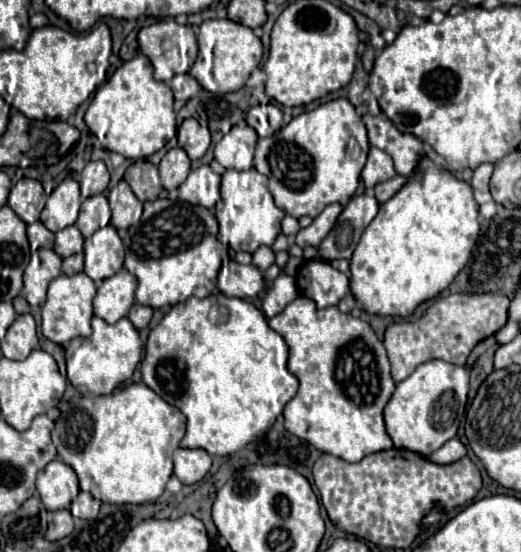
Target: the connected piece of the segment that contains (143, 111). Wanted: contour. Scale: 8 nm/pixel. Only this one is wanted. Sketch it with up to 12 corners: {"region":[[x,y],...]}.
{"region":[[142,53],[98,87],[84,115],[126,159],[176,137],[172,91]]}

